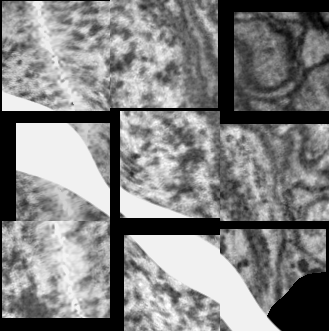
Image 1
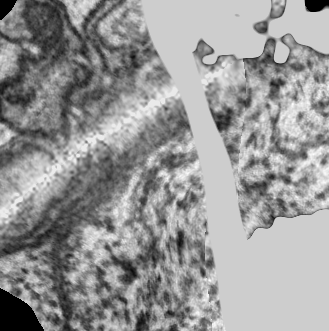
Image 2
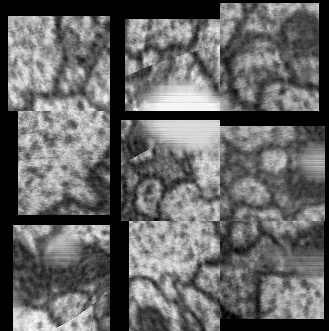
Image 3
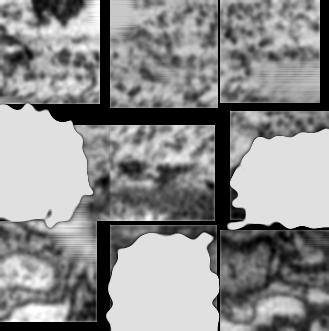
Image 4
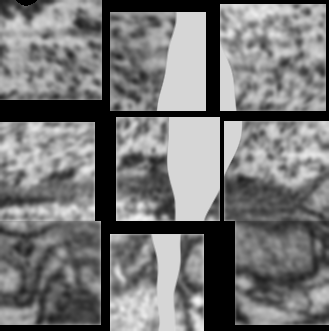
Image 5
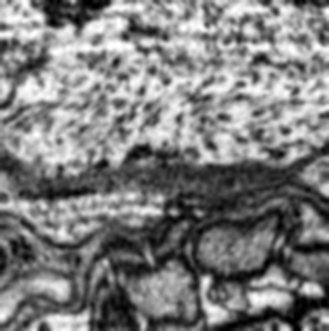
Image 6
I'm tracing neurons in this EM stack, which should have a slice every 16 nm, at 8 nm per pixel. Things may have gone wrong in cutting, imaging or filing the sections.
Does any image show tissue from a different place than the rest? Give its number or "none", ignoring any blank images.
3

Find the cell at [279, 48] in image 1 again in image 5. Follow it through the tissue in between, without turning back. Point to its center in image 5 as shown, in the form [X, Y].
[267, 254]

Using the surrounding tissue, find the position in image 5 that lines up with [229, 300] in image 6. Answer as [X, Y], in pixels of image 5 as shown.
[287, 300]

